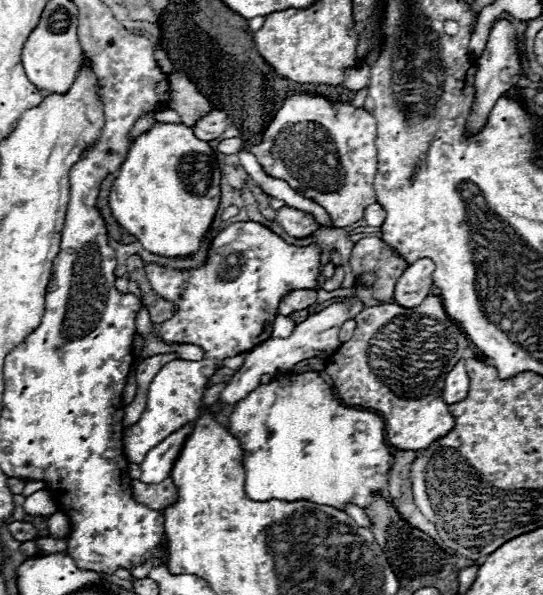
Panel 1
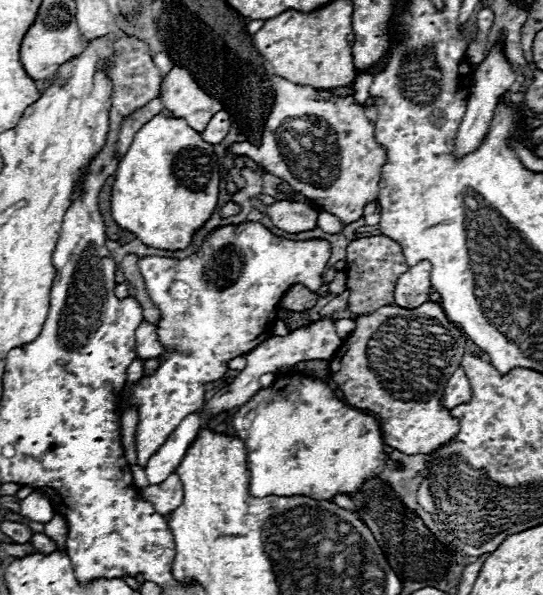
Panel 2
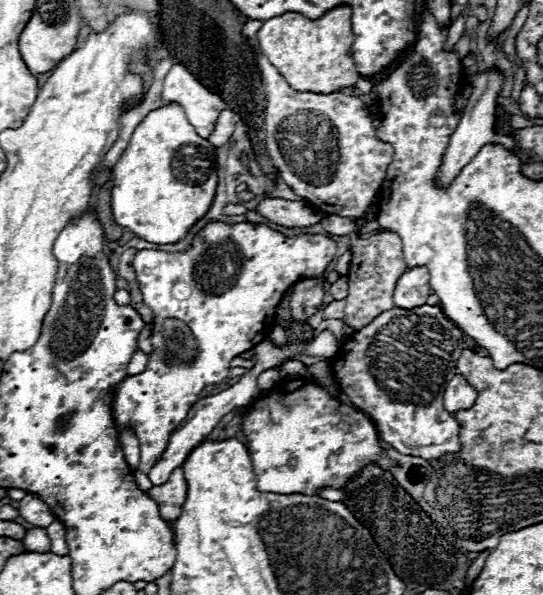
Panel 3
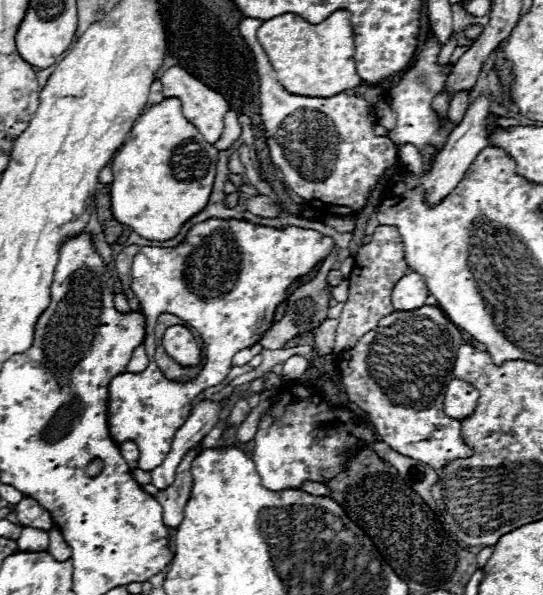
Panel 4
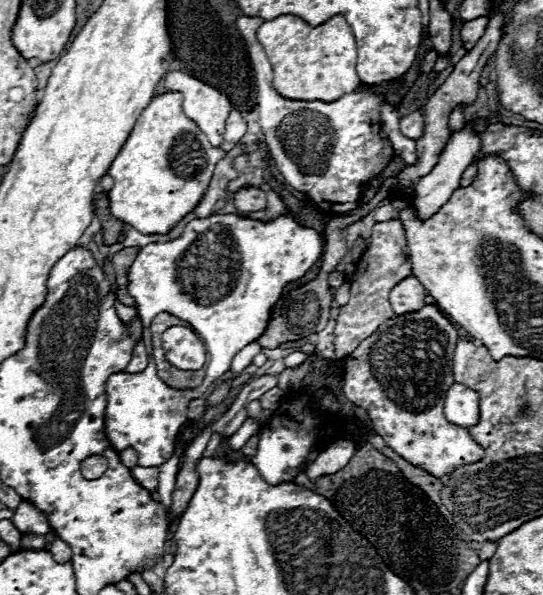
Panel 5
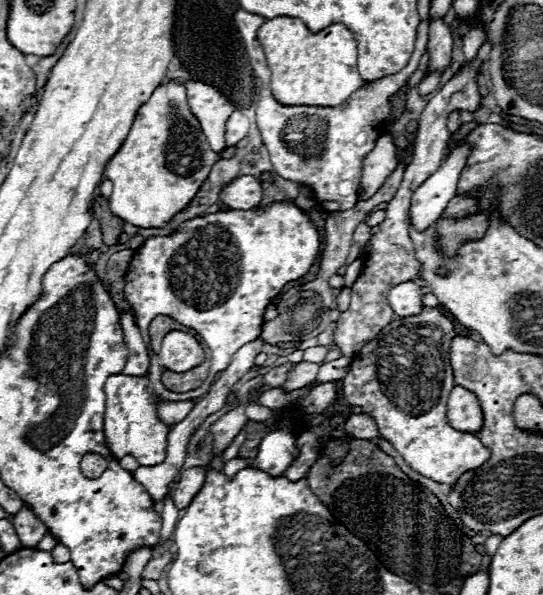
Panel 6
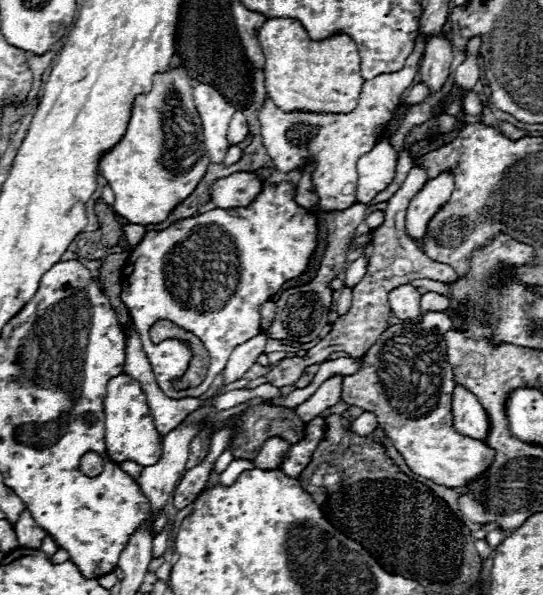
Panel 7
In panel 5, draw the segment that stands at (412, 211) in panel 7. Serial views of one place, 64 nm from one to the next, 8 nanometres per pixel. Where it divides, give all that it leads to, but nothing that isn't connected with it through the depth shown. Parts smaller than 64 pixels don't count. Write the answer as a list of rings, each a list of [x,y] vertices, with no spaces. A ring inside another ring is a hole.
[[[476,118],[468,120],[462,130],[450,134],[450,140],[448,140],[448,144],[444,146],[444,150],[442,150],[442,154],[440,154],[440,162],[432,168],[430,174],[426,174],[424,178],[420,178],[420,182],[416,184],[412,198],[414,198],[414,206],[416,206],[416,210],[418,210],[418,216],[420,216],[422,220],[430,218],[440,206],[444,206],[444,202],[448,202],[448,198],[452,196],[452,192],[460,186],[460,180],[462,180],[464,170],[466,170],[466,168],[472,164],[472,160],[478,156],[482,144],[480,144],[478,132],[474,130],[474,120],[476,120]]]

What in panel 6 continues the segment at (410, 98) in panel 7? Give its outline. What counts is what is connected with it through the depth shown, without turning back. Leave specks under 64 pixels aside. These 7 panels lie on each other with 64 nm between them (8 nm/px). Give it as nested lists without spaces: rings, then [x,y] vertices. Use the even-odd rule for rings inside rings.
[[[436,71],[432,75],[423,79],[423,81],[420,83],[420,88],[418,86],[419,94],[421,96],[424,96],[435,90],[440,84],[441,77],[442,77],[442,71]]]

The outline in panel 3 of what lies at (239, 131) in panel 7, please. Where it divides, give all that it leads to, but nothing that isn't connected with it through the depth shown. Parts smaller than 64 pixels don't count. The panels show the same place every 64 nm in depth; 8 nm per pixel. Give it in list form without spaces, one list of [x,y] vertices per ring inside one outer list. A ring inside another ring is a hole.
[[[224,110],[224,112],[218,116],[218,120],[216,120],[214,132],[208,136],[208,142],[212,142],[214,146],[226,144],[226,142],[232,138],[234,128],[236,128],[236,126],[234,126],[234,112]]]

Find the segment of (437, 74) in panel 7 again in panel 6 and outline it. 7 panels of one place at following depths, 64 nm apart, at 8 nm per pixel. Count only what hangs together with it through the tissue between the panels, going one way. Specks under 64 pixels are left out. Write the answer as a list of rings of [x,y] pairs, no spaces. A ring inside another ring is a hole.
[[[434,18],[430,24],[428,54],[430,54],[430,62],[426,68],[428,74],[438,68],[448,68],[452,60],[452,32],[444,18]]]

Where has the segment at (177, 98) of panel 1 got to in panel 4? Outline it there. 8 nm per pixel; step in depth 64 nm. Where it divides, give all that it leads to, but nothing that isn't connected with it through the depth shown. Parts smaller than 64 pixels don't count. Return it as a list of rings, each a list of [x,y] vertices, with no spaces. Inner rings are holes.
[[[180,66],[168,68],[168,70],[162,74],[162,84],[164,84],[164,96],[166,96],[166,98],[180,98],[184,116],[200,130],[200,134],[204,134],[206,142],[212,142],[212,144],[214,144],[214,142],[220,138],[222,128],[224,128],[222,118],[224,118],[224,114],[230,110],[230,108],[228,108],[228,102],[224,100],[224,96],[218,94],[218,92],[214,92],[214,90],[210,90],[208,86],[204,86],[200,80],[196,80],[194,76],[190,76],[190,74],[188,74],[184,68],[180,68]]]

